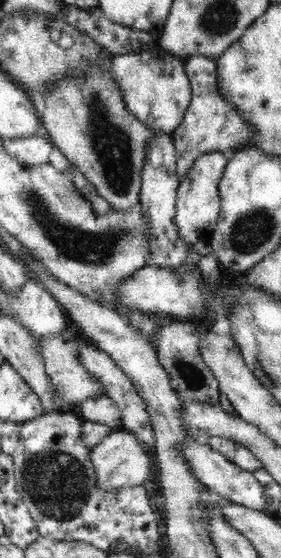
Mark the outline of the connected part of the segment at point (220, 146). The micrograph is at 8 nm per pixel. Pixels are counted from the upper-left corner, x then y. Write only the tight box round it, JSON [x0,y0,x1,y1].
[171,56,254,180]

